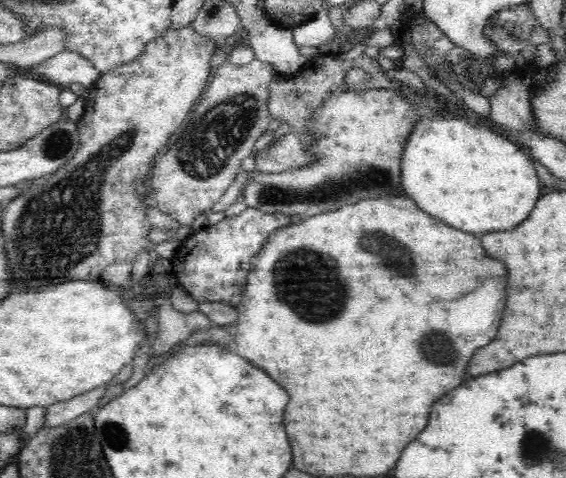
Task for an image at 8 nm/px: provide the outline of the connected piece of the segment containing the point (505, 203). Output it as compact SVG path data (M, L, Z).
M424 117L414 127L402 151L401 187L428 215L468 233L490 233L512 229L522 223L540 197L540 183L533 158L506 135L477 125L467 117Z

